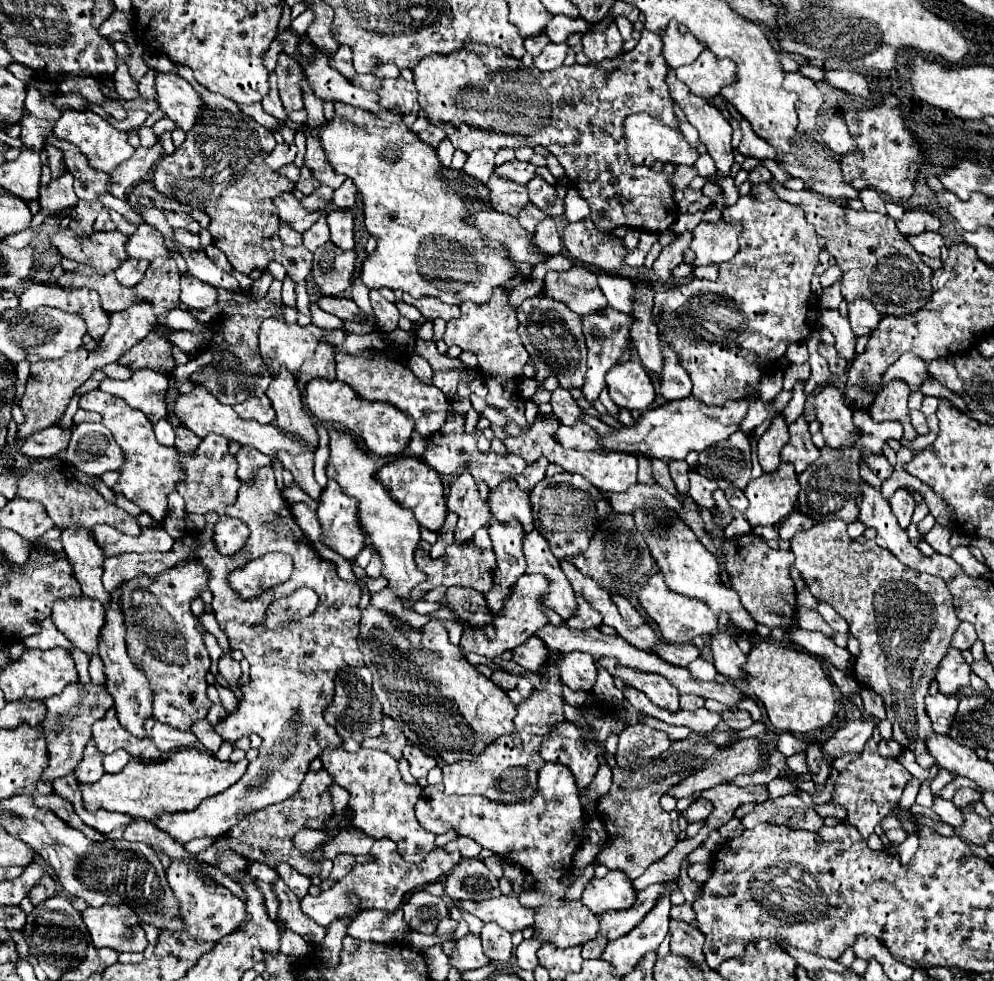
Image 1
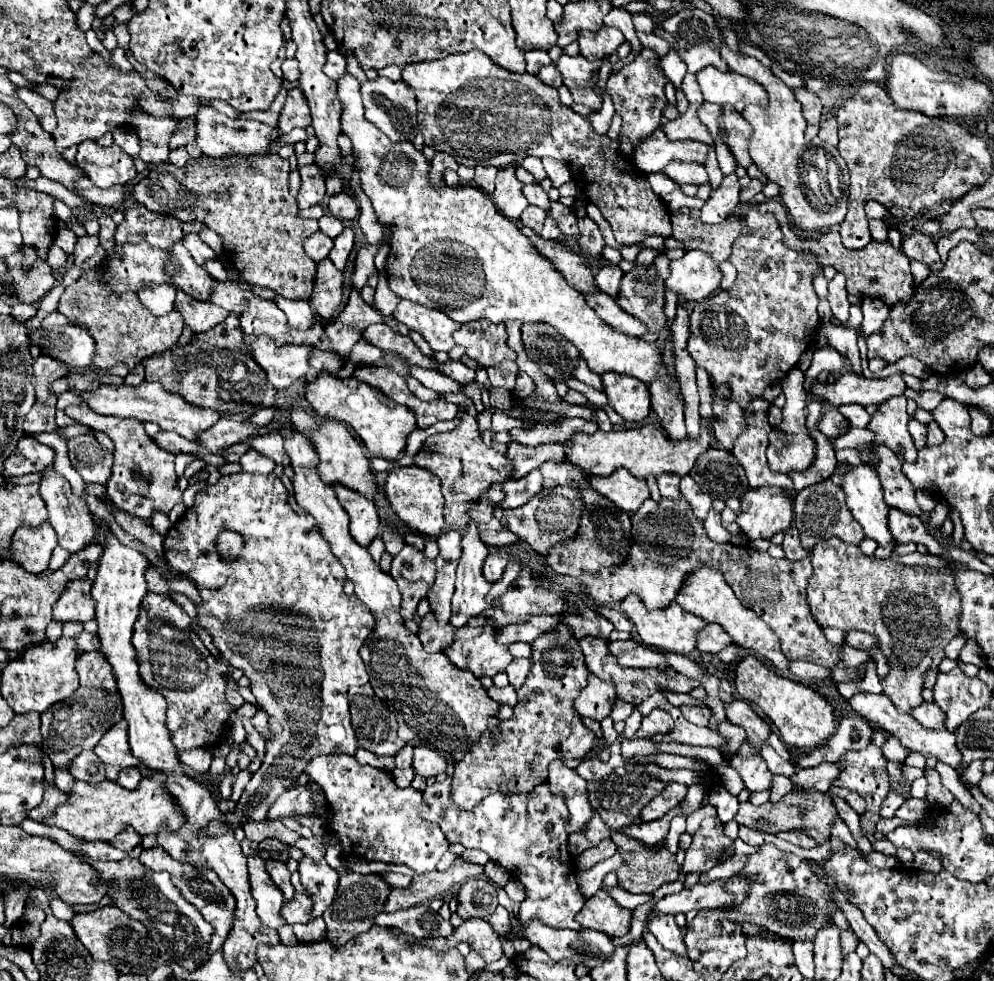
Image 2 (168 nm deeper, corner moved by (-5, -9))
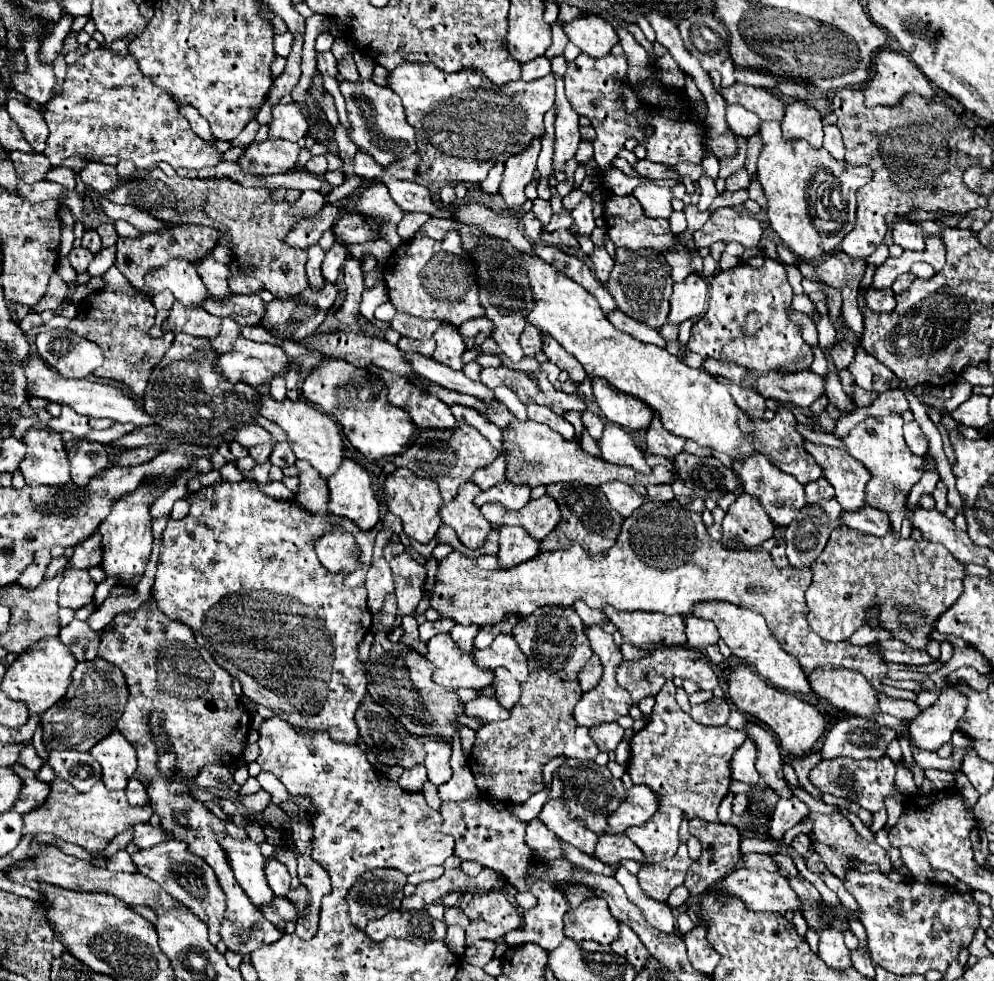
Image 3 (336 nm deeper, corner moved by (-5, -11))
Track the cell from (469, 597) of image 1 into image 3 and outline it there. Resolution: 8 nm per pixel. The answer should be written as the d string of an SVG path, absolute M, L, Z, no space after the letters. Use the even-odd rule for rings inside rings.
M404 616L402 620L402 626L404 626L404 636L402 636L402 642L408 644L410 648L414 648L416 652L420 654L426 654L426 642L422 642L418 638L418 622L414 620L414 616Z

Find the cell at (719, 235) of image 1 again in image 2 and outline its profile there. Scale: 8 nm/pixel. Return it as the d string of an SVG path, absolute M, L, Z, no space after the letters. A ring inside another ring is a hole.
M688 250L680 260L672 260L670 270L672 270L672 274L666 280L666 286L678 298L684 298L684 302L702 302L720 288L722 272L720 272L718 264L712 264L712 258L706 258L706 254L702 250Z

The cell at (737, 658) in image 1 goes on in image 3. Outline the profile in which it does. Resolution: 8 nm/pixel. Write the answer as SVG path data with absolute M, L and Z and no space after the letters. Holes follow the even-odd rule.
M686 616L686 636L690 648L708 648L712 644L718 644L720 634L716 632L716 626L708 620L700 620L696 616Z

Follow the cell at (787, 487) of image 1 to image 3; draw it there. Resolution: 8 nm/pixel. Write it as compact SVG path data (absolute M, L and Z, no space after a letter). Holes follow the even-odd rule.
M744 492L728 508L726 518L722 522L722 530L722 544L726 548L732 548L730 538L740 538L746 548L754 548L772 538L776 526L772 524L770 516L766 516L764 506L760 506L760 500Z

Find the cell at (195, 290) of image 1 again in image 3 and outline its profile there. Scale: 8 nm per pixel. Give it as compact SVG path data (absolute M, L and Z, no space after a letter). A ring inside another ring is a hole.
M174 302L168 324L164 330L184 332L198 338L216 338L220 334L220 316L210 316L204 308L184 308L184 304Z

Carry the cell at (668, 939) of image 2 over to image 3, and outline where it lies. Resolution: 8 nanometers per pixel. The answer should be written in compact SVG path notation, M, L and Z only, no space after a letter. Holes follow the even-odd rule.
M620 866L616 872L616 880L622 884L628 898L642 910L642 914L650 926L654 926L662 934L672 934L676 930L676 918L674 918L672 908L666 902L656 902L656 900L648 898L640 890L636 876L632 876L626 868Z

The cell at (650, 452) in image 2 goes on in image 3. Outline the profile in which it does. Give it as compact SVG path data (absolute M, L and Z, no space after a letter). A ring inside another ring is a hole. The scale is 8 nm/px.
M514 420L510 428L504 430L504 454L508 458L508 480L514 484L528 484L532 488L540 484L548 486L552 482L570 482L570 480L584 482L588 486L602 486L608 480L620 480L630 486L634 484L650 486L650 484L664 484L664 482L672 484L672 480L680 478L674 464L672 468L654 466L650 474L634 472L634 468L628 468L628 466L608 464L606 460L600 460L600 456L592 456L586 450L582 450L578 438L564 440L564 436L560 436L552 428L532 420L528 422Z

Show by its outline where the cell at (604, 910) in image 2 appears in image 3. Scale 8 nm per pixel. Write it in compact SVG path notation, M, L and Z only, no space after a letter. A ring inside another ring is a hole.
M588 898L564 916L564 934L574 940L596 940L612 944L620 936L620 922L608 912L608 904L600 898Z

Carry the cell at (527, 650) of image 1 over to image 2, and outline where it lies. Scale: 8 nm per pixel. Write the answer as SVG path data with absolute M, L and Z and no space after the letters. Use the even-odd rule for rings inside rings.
M520 658L520 660L512 660L510 666L506 668L508 680L510 680L510 684L512 684L516 690L524 684L524 678L528 676L528 666L532 666L530 658Z

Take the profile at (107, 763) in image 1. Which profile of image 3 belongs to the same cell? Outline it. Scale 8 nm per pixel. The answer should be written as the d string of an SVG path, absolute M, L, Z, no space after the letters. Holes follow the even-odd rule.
M132 778L128 780L128 786L126 786L126 796L130 800L130 804L136 804L136 806L142 806L142 804L148 804L148 794L146 794L146 786Z

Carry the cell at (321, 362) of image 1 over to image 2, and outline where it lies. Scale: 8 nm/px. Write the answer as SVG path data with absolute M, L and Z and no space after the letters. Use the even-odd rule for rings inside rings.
M352 286L350 298L344 306L344 310L334 318L334 322L330 322L326 326L328 338L334 344L334 350L344 356L350 354L352 346L360 340L362 332L366 326L370 324L378 324L378 322L388 322L394 324L392 316L382 316L380 312L376 312L370 304L366 304L360 296L360 290L356 290Z

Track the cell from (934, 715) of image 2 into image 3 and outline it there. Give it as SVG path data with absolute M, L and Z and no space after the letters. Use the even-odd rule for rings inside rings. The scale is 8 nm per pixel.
M880 694L880 710L886 714L896 716L898 720L902 720L904 724L910 724L922 710L918 708L918 704L910 702L910 700L894 700L886 694Z

